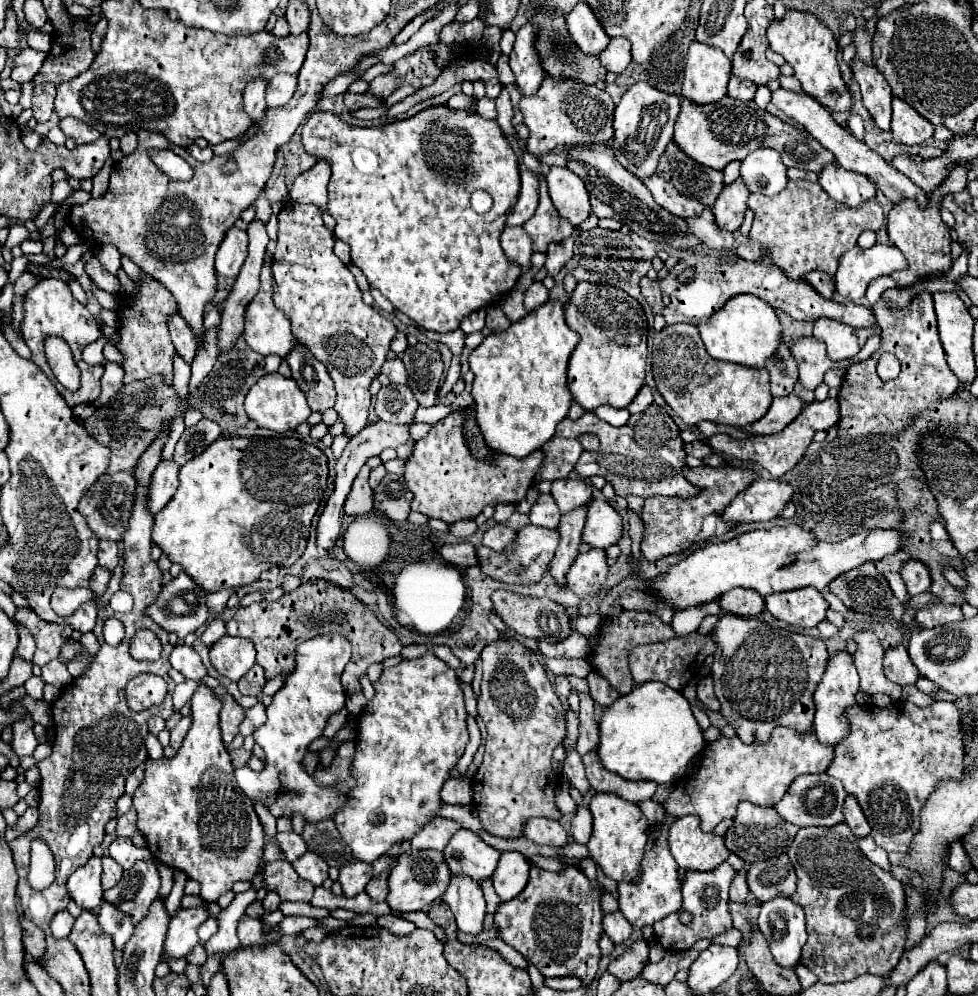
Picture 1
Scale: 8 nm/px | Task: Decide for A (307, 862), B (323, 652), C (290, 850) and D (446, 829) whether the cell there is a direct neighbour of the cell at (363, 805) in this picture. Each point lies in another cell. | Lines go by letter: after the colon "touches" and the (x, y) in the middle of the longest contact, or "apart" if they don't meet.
A: apart
B: touches (342, 806)
C: apart
D: touches (423, 827)

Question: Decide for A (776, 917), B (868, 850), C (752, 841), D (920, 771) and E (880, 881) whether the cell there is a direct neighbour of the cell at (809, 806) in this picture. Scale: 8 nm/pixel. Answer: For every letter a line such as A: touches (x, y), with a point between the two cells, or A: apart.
A: apart
B: apart
C: touches (783, 817)
D: touches (838, 780)
E: touches (821, 826)

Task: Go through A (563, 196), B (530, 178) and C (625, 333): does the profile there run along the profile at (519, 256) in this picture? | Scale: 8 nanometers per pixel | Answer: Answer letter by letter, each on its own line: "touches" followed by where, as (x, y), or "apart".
A: apart
B: touches (513, 226)
C: apart

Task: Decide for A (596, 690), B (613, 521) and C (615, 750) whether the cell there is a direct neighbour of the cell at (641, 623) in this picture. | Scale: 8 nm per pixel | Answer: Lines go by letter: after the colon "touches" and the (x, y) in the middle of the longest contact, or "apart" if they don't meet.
A: touches (607, 681)
B: apart
C: touches (629, 692)

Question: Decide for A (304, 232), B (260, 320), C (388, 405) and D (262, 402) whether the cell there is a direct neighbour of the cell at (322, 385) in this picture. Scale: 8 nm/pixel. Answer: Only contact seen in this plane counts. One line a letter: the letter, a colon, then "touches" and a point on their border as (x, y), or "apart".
A: touches (325, 369)
B: touches (291, 350)
C: apart
D: touches (303, 393)

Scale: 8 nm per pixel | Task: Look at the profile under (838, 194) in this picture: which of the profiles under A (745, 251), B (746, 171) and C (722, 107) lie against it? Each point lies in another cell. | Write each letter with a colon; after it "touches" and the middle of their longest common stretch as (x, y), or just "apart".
A: touches (840, 201)
B: apart
C: touches (825, 165)

